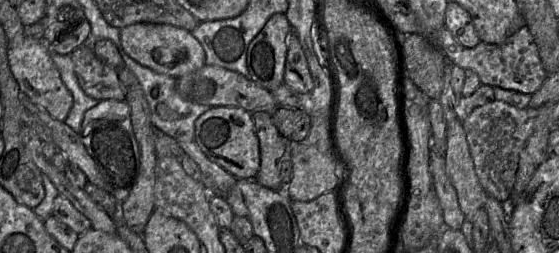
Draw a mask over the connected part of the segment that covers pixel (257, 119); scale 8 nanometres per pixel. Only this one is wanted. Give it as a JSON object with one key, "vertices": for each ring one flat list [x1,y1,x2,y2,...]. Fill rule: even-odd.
{"vertices":[[252,113,260,149,260,168,254,179,266,188,280,190,283,185,280,178,282,157,289,150,287,140,274,126,271,113]]}

